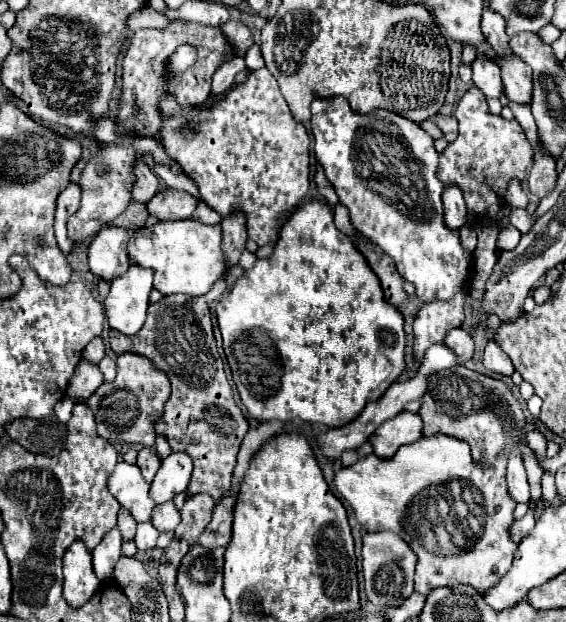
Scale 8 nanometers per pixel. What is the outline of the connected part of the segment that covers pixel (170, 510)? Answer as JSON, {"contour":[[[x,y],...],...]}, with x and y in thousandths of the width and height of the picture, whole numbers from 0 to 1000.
{"contour":[[[293,807],[269,820],[269,842],[283,855],[307,852],[314,846],[314,836],[318,836],[318,823],[307,817],[304,807]]]}

